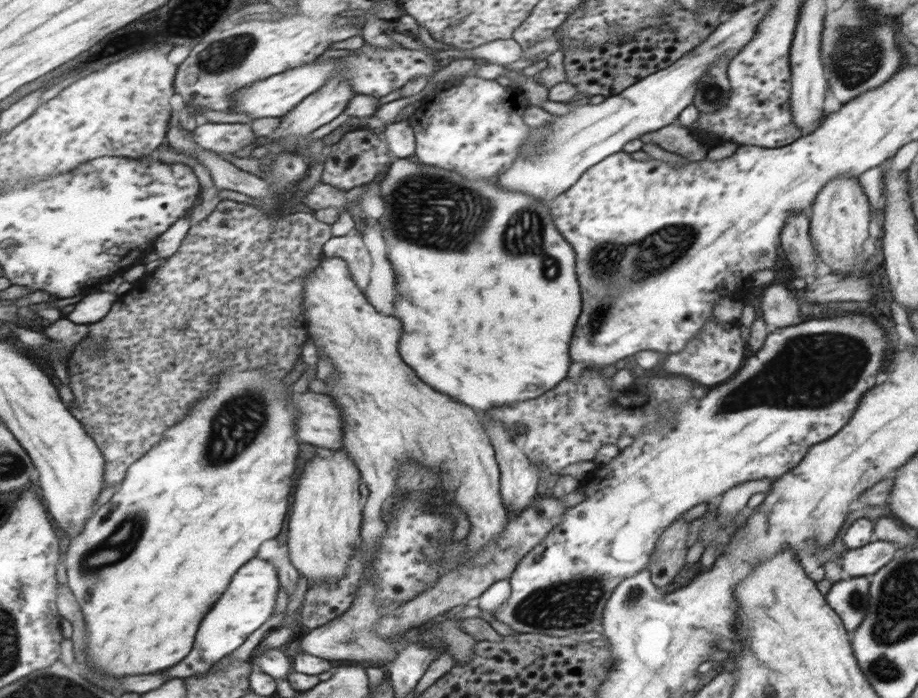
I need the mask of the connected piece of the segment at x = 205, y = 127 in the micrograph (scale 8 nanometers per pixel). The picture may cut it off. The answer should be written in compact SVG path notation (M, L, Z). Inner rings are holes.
M209 123L198 124L192 131L192 140L202 148L215 153L234 154L259 142L248 123Z

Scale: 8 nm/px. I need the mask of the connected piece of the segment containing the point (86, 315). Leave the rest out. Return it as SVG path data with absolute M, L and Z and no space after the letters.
M96 292L86 296L74 308L68 309L68 320L74 324L94 324L104 318L111 309L111 306L120 297L112 292Z

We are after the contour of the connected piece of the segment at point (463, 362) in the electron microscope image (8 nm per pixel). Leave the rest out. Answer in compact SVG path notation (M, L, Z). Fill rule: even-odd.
M400 158L391 163L384 180L381 181L381 197L385 202L386 216L382 216L379 220L383 229L383 238L390 244L387 259L397 272L396 292L400 300L400 302L395 300L393 316L404 322L404 342L400 338L398 351L403 362L414 369L418 378L432 386L434 390L454 396L454 400L478 412L494 408L494 406L506 406L512 402L524 402L530 398L538 398L544 392L553 390L556 384L559 385L562 380L566 379L572 364L570 362L570 341L574 335L574 326L577 325L576 320L579 319L580 312L582 312L582 306L580 306L582 298L580 298L580 284L578 284L576 270L574 270L574 250L552 222L548 201L544 204L537 198L517 190L504 192L504 190L498 190L496 186L490 186L486 180L480 180L480 182L466 180L448 170L418 164L408 158ZM414 178L416 178L416 216L414 216L414 190L412 190Z

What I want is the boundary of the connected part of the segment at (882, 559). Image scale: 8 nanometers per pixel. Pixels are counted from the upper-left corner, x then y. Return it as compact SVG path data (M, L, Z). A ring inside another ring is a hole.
M871 541L870 544L843 553L839 563L852 577L867 577L876 574L894 558L897 544L890 541Z

